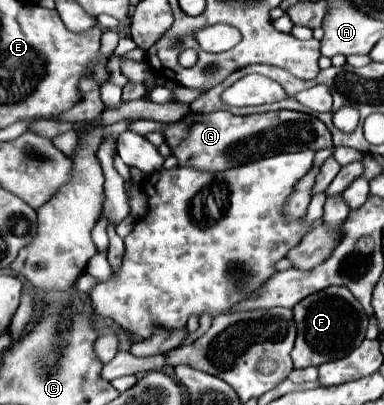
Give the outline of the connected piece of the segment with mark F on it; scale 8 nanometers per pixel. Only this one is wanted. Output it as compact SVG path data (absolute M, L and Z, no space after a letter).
M328 286L294 306L294 322L298 326L298 338L292 350L292 360L296 368L306 368L342 358L352 346L360 346L366 334L368 316L350 290L344 286Z

